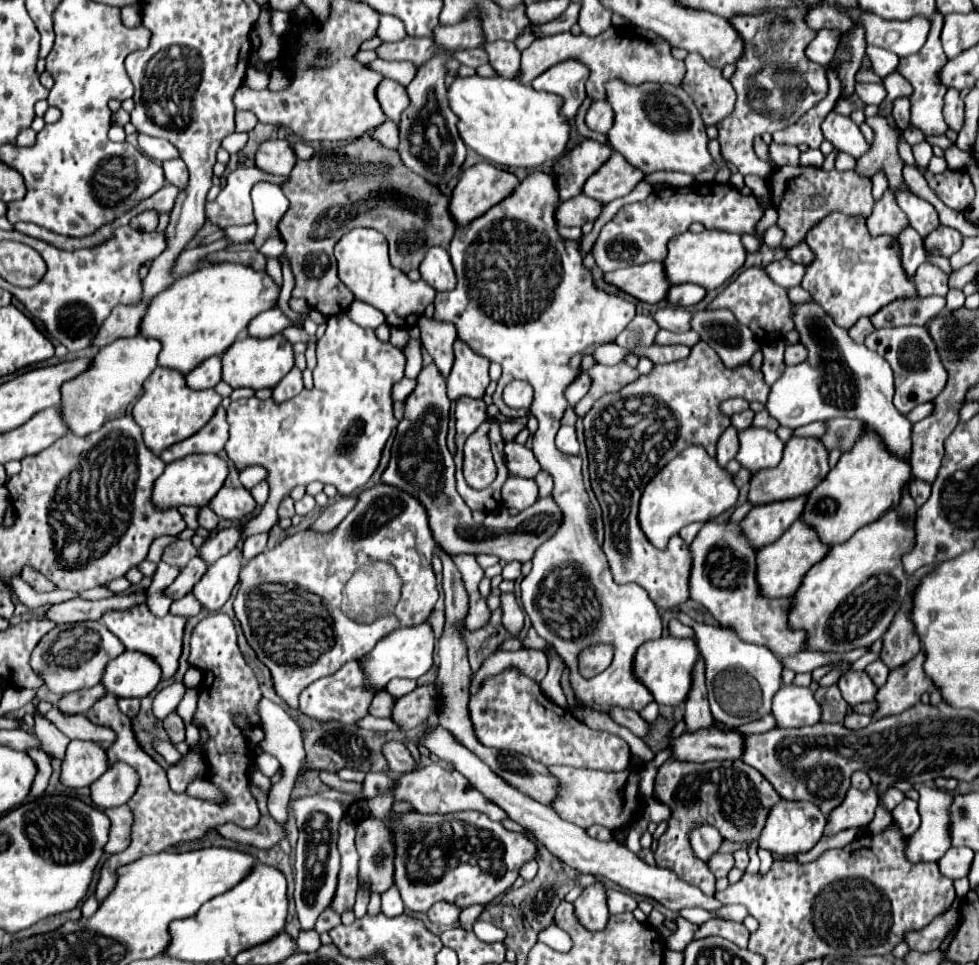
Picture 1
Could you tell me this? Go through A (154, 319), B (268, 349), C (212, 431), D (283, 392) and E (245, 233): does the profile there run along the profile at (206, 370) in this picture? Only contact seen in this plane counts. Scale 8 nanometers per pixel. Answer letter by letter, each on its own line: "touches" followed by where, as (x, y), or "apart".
A: touches (201, 364)
B: touches (221, 367)
C: apart
D: apart
E: apart

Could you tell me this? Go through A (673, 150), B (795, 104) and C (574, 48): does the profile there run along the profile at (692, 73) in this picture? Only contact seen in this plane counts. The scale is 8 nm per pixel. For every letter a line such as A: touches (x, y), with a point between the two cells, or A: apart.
A: touches (694, 105)
B: touches (734, 103)
C: touches (684, 73)

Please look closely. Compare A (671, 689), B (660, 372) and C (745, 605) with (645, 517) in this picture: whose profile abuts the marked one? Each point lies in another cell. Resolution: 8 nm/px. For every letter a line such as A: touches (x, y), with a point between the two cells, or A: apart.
A: apart
B: touches (648, 483)
C: touches (711, 520)

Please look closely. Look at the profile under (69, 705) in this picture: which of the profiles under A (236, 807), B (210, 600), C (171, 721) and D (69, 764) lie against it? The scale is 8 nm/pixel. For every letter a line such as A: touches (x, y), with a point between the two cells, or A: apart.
A: touches (95, 702)
B: apart
C: apart
D: apart

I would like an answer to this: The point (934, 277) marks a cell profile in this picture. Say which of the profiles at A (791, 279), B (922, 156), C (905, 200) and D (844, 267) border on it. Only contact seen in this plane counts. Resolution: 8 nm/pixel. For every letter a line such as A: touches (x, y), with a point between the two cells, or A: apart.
A: apart
B: apart
C: apart
D: touches (915, 287)

